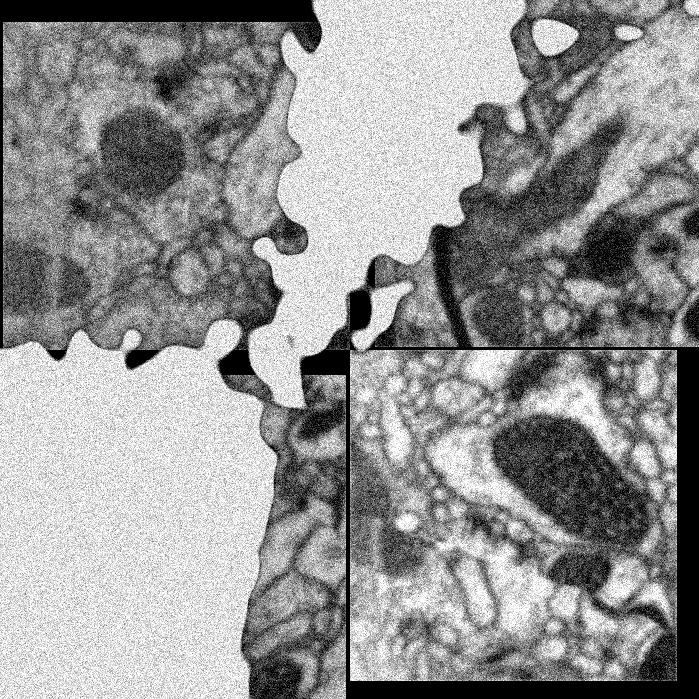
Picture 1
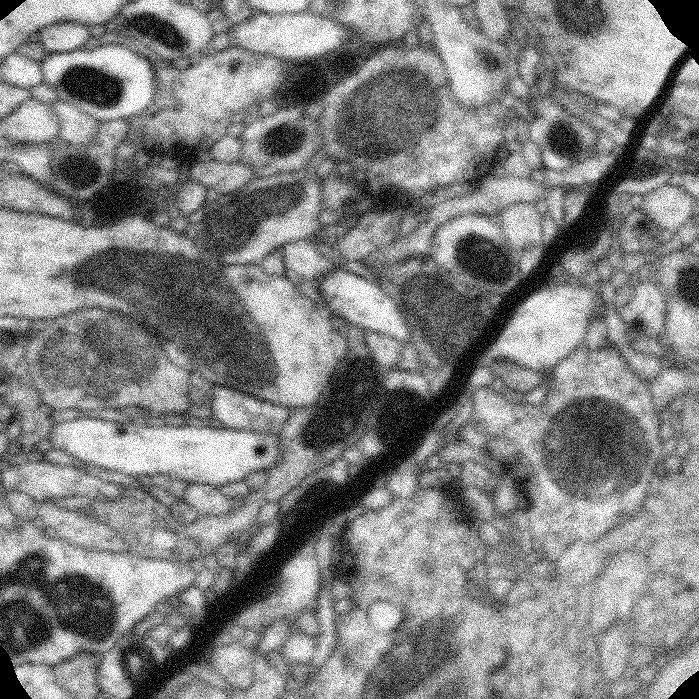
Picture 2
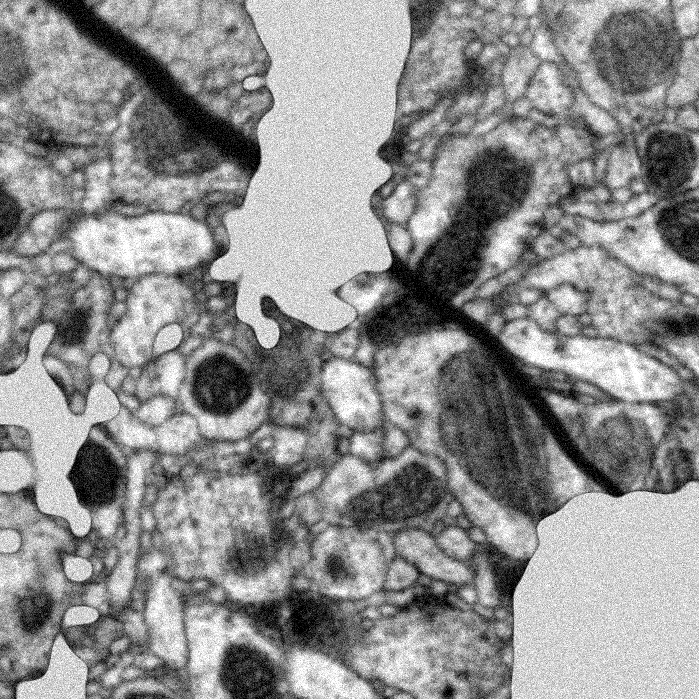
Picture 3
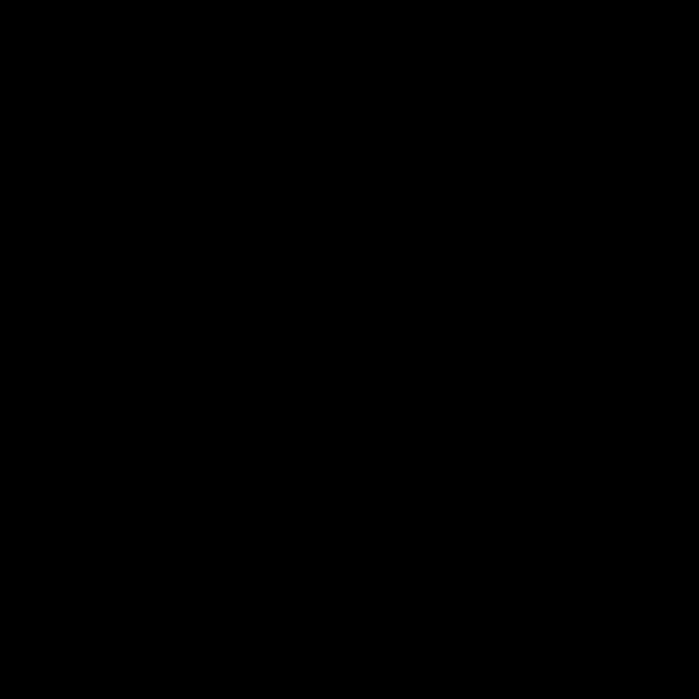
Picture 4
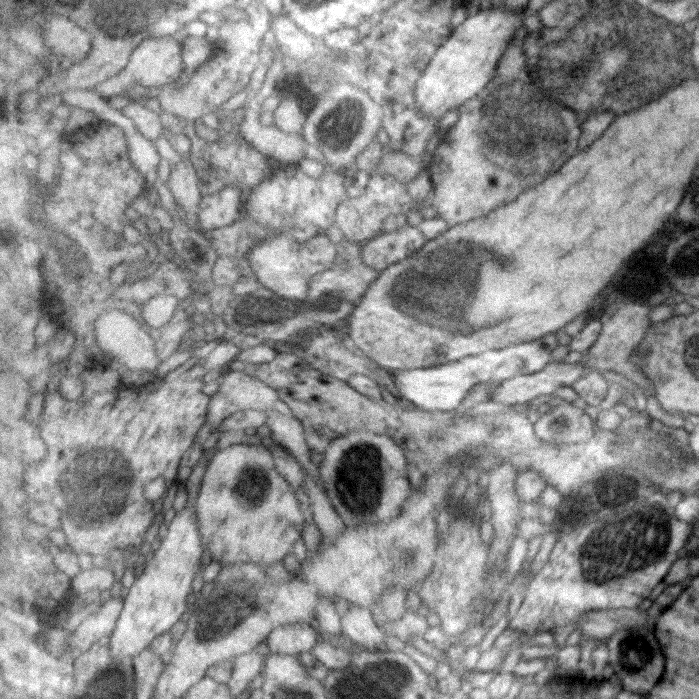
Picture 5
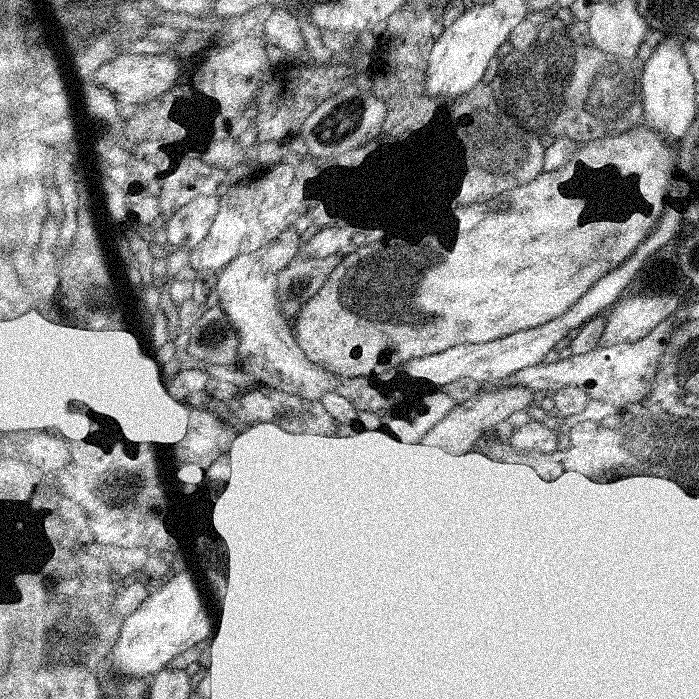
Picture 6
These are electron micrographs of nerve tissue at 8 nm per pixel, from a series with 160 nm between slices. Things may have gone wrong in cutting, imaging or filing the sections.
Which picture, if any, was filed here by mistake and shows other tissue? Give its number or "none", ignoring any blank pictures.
none

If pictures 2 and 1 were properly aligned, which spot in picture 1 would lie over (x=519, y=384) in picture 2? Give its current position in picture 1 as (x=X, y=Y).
(x=230, y=140)

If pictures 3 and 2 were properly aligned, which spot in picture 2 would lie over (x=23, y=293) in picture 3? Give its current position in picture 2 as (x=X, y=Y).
(x=648, y=233)

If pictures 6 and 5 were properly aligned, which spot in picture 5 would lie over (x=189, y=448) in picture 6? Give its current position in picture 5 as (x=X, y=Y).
(x=227, y=398)

